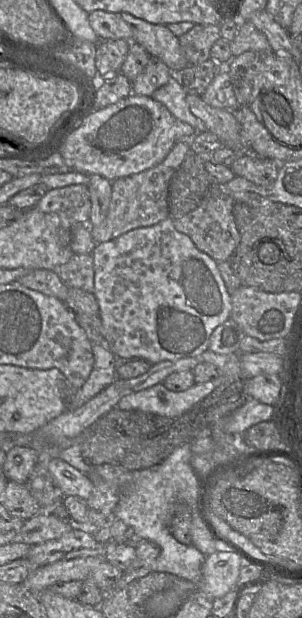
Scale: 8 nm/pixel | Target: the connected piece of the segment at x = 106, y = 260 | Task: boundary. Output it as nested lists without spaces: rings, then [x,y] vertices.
[[[171,217],[96,244],[92,257],[94,295],[100,309],[104,345],[117,357],[142,359],[154,365],[198,356],[209,349],[214,329],[230,318],[231,295],[225,287],[218,263],[200,251],[190,237],[177,231]]]

